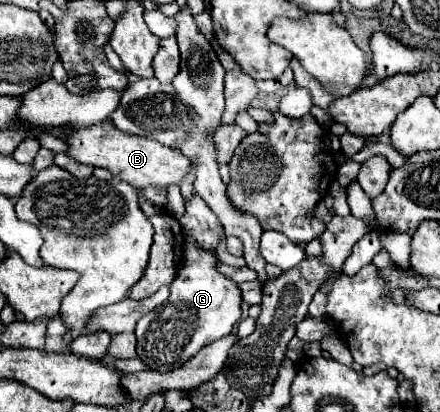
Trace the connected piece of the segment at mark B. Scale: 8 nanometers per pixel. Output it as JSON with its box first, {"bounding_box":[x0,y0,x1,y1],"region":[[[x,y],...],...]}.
{"bounding_box":[57,119,191,189],"region":[[[103,119],[101,123],[95,123],[89,127],[61,125],[57,137],[67,145],[67,155],[71,159],[85,165],[93,165],[93,167],[103,167],[111,171],[115,177],[119,177],[121,181],[133,185],[135,189],[143,189],[147,185],[167,187],[169,183],[181,183],[191,163],[183,153],[169,149],[151,137],[129,135],[117,129],[111,119]]]}

